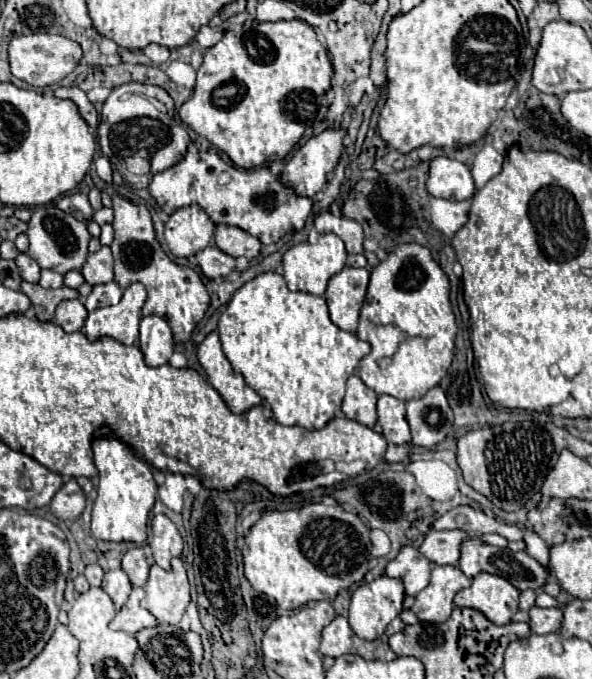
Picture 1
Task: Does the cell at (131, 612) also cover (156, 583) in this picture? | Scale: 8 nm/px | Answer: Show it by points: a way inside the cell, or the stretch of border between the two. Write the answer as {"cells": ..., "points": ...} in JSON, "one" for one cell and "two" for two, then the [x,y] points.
{"cells":"two","points":[[142,587],[144,599],[142,599],[140,605],[153,614],[157,620]]}

